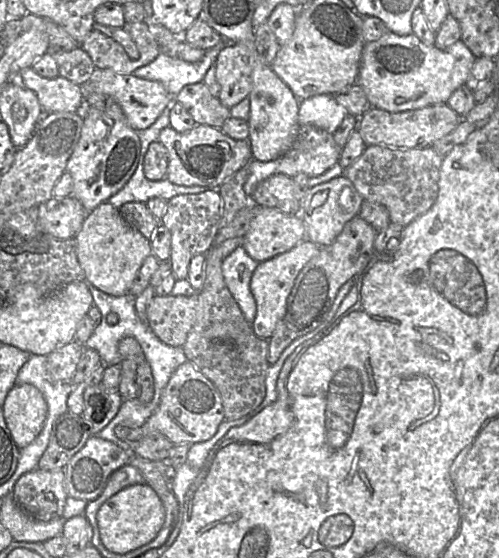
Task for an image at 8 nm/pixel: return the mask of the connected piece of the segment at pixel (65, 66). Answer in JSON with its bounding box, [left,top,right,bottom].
[50,47,97,86]

